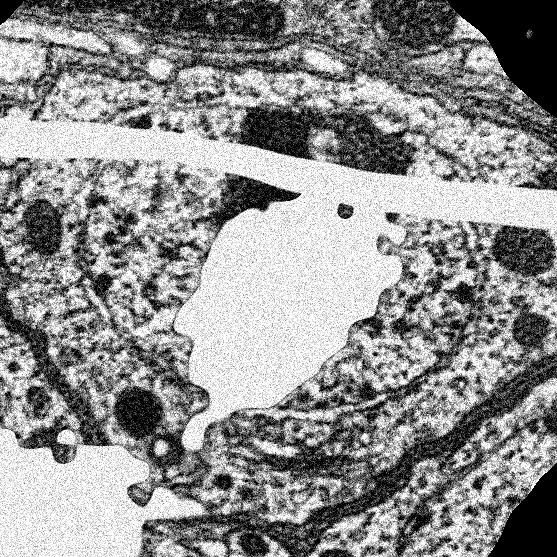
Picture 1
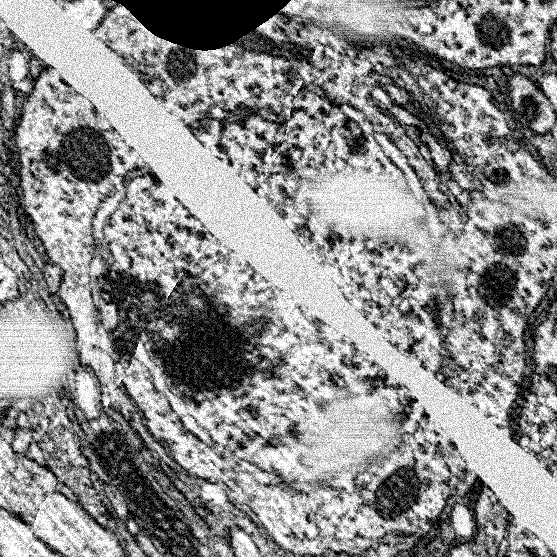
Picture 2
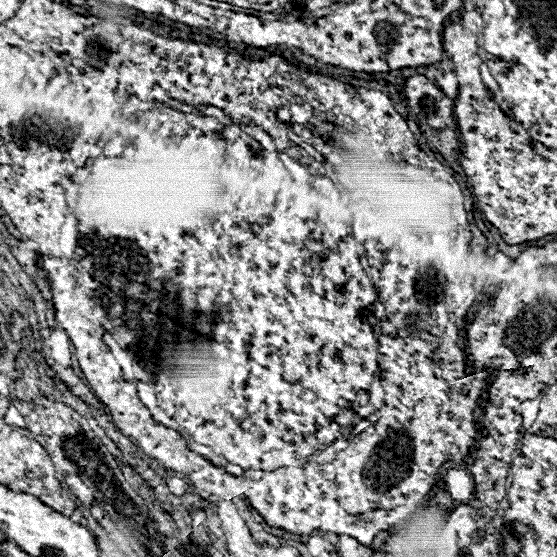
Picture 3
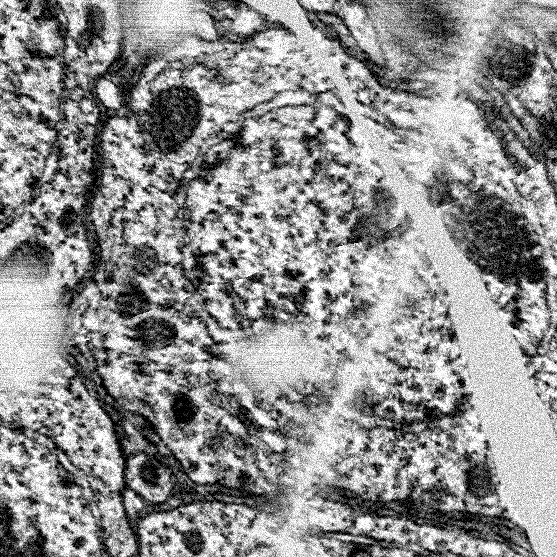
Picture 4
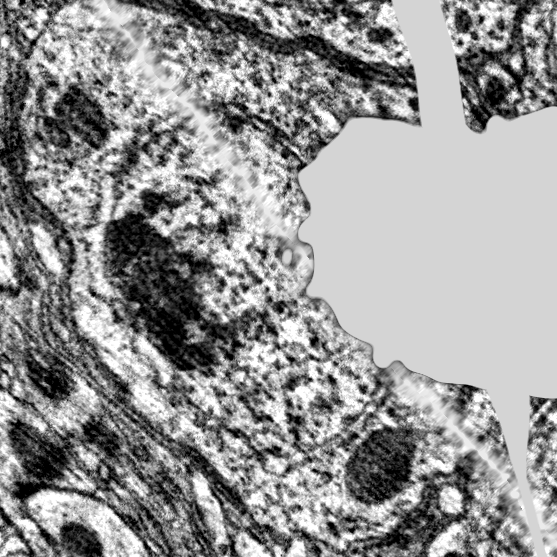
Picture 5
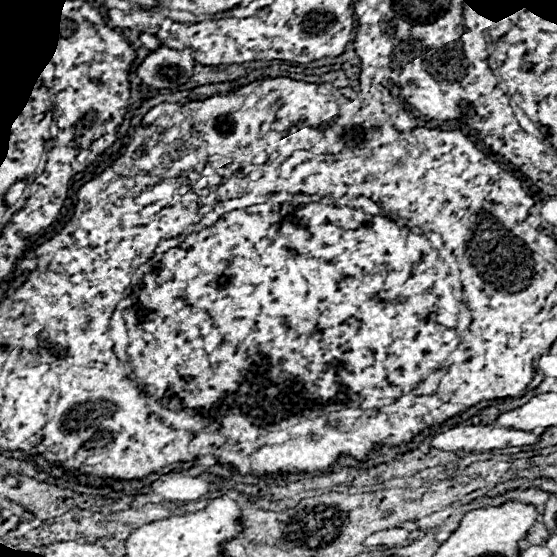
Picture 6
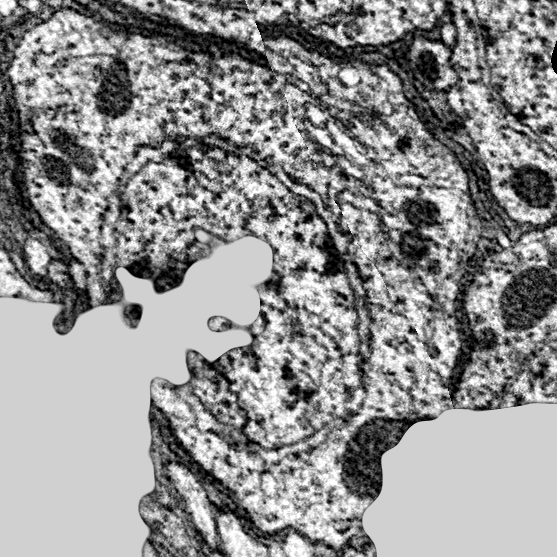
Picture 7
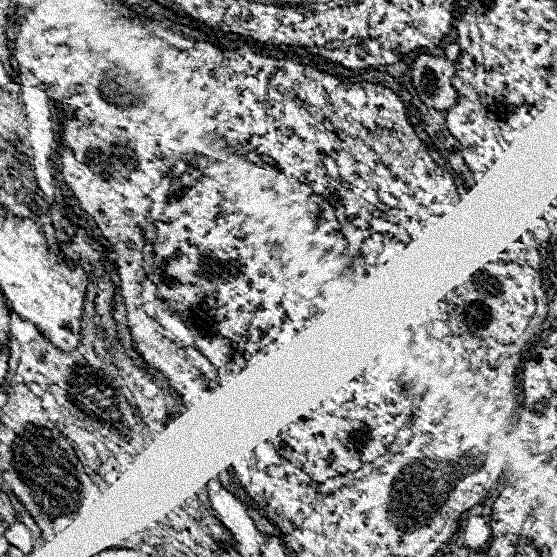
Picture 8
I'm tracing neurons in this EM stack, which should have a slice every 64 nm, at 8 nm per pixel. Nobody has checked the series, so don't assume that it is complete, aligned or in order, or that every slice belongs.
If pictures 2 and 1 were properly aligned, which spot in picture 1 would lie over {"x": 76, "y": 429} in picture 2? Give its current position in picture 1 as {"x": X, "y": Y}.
{"x": 315, "y": 37}

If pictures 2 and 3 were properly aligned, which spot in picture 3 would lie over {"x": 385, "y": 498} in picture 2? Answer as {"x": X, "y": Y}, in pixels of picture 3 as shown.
{"x": 374, "y": 476}

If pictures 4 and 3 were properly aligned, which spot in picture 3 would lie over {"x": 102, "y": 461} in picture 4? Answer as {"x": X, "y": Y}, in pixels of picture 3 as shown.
{"x": 469, "y": 117}

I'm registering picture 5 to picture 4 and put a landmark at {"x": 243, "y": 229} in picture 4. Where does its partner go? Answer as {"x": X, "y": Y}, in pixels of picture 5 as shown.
{"x": 334, "y": 348}

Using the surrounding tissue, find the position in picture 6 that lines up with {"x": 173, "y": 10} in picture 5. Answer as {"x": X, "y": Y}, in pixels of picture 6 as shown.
{"x": 0, "y": 302}

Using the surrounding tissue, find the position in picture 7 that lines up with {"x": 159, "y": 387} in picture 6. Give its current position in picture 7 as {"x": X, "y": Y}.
{"x": 122, "y": 199}

